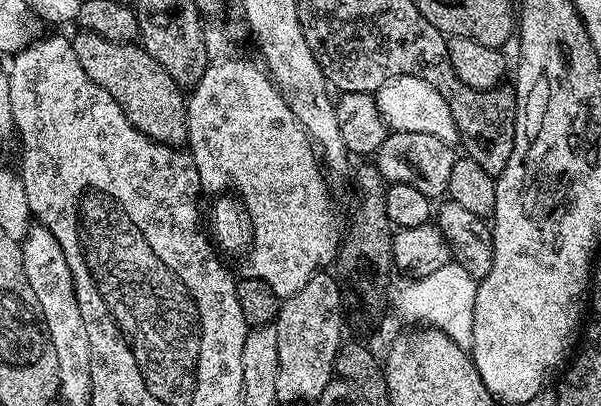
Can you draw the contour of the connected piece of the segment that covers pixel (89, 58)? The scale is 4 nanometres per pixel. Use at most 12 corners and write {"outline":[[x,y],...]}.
{"outline":[[78,30],[84,74],[157,144],[187,143],[187,97],[137,43]]}

